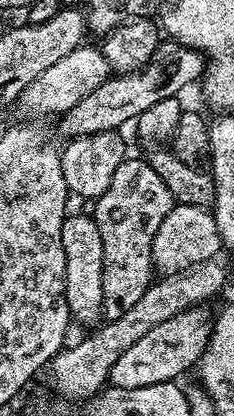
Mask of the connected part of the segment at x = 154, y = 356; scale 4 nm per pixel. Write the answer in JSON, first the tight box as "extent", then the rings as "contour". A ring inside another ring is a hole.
{"extent":[109,308,212,388],"contour":[[[206,308],[185,310],[172,320],[164,320],[164,324],[156,324],[152,332],[144,332],[128,352],[124,352],[112,364],[109,385],[116,388],[148,388],[148,384],[164,384],[181,379],[181,374],[186,374],[197,367],[202,359],[202,353],[206,351],[206,345],[210,342],[212,329],[211,311]]]}

